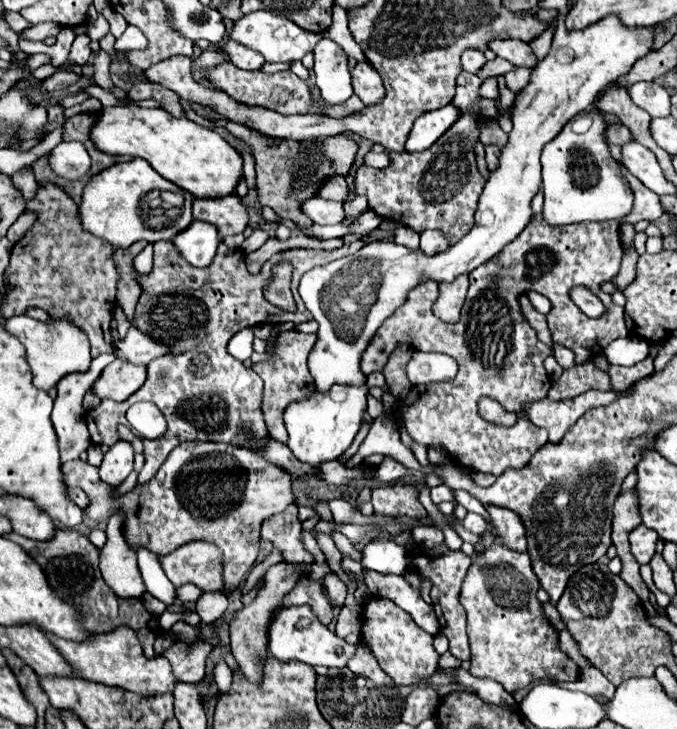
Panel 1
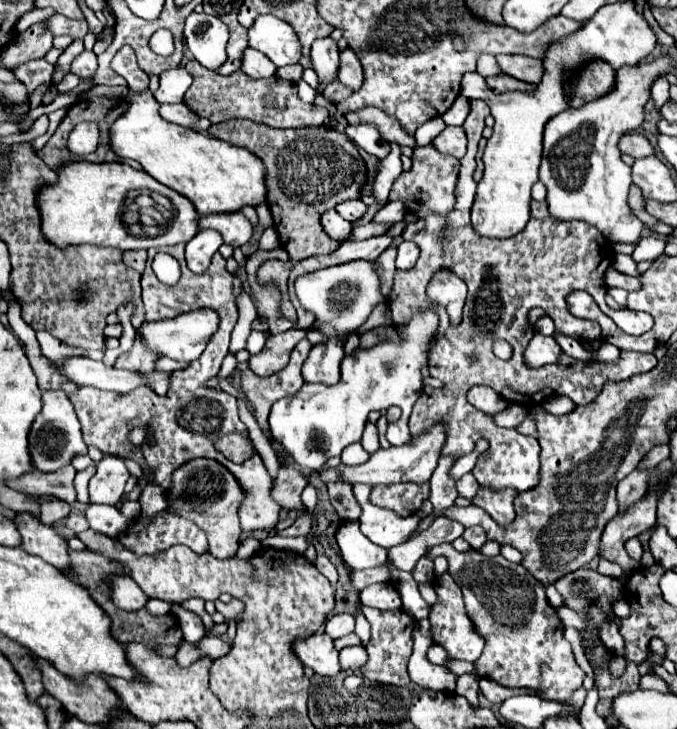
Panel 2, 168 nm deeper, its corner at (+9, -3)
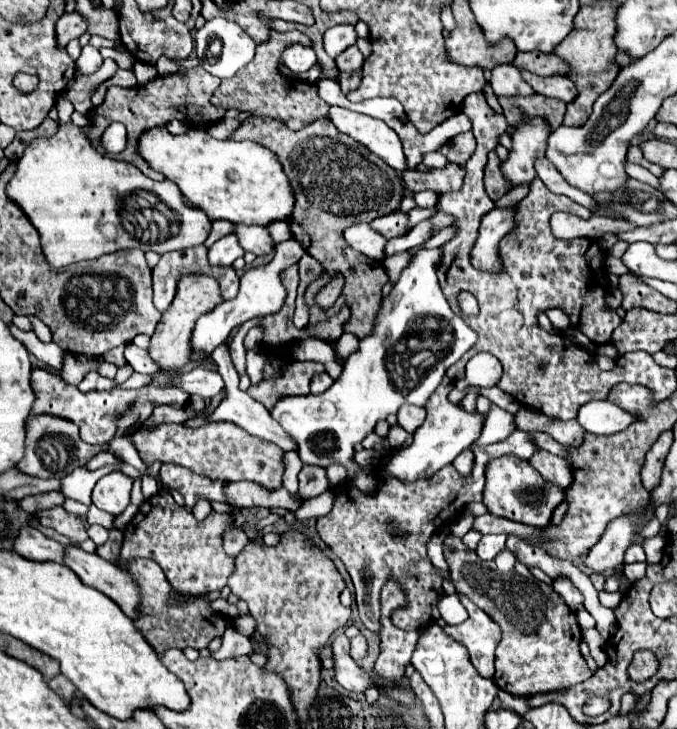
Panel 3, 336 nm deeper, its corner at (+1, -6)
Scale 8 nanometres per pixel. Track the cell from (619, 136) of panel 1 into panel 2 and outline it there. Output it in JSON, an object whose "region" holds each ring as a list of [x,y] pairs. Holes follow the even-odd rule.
{"region":[[[631,132],[631,134],[623,134],[619,138],[619,150],[623,154],[629,154],[633,158],[645,158],[645,156],[651,156],[655,154],[653,152],[653,146],[649,144],[649,140],[643,136],[643,134],[637,134],[637,132]]]}

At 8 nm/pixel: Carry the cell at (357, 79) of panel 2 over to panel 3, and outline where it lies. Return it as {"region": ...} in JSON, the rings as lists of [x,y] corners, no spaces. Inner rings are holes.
{"region":[[[351,45],[343,53],[339,53],[339,57],[335,57],[335,63],[337,63],[339,71],[353,73],[353,71],[359,71],[363,67],[363,55],[357,49],[357,45]]]}

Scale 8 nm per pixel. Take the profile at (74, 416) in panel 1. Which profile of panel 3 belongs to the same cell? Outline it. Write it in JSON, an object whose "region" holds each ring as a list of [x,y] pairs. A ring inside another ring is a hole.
{"region":[[[37,415],[37,417],[31,417],[27,421],[25,455],[19,461],[19,465],[15,465],[15,469],[25,473],[25,475],[31,475],[31,477],[41,477],[41,479],[57,477],[57,479],[63,479],[73,469],[83,467],[89,459],[93,459],[101,451],[107,451],[107,443],[105,445],[83,443],[81,437],[79,437],[77,425],[71,425],[71,421],[51,417],[51,415]]]}

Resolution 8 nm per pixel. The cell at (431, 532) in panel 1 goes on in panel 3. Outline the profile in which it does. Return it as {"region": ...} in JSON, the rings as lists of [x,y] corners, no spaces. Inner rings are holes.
{"region":[[[455,535],[445,537],[443,545],[445,545],[445,559],[449,563],[451,581],[457,589],[457,593],[469,597],[477,607],[481,607],[489,617],[493,617],[493,621],[497,621],[501,631],[503,631],[503,639],[497,647],[497,659],[495,659],[497,673],[493,677],[493,681],[503,691],[507,691],[511,695],[517,695],[517,697],[531,697],[531,695],[537,695],[537,693],[567,689],[571,685],[583,683],[585,679],[589,679],[593,675],[593,671],[587,667],[587,663],[585,663],[585,659],[579,651],[581,629],[579,629],[577,617],[565,605],[565,601],[553,591],[553,587],[549,587],[547,583],[537,581],[523,563],[517,563],[515,573],[501,575],[499,571],[495,571],[493,561],[479,559],[477,553],[467,549],[463,545],[463,541]]]}

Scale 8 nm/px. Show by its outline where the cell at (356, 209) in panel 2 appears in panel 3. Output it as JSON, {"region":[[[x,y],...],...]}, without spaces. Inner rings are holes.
{"region":[[[395,211],[391,215],[385,215],[385,217],[377,217],[371,221],[371,227],[375,231],[379,231],[383,237],[387,239],[393,239],[393,237],[403,237],[403,233],[407,233],[409,227],[409,215],[407,213],[401,213],[401,211]]]}

